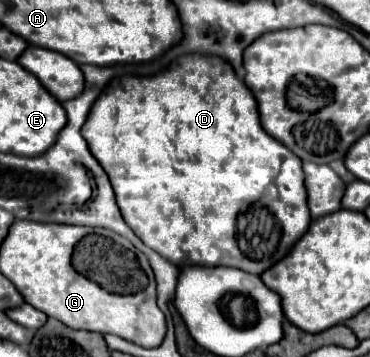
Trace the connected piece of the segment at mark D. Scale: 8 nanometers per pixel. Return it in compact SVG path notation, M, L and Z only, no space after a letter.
M183 55L177 61L173 61L167 69L149 75L121 75L109 81L109 85L99 93L99 97L93 103L91 113L87 115L87 123L81 127L81 135L89 145L91 155L99 161L99 165L109 175L109 181L117 195L117 205L123 213L123 219L127 225L135 231L135 235L153 251L157 251L161 257L169 259L177 267L183 265L225 265L225 267L237 267L247 273L261 275L269 267L273 267L281 257L289 253L289 247L293 247L299 237L307 231L311 217L307 207L307 193L303 185L303 169L301 159L291 153L283 143L273 139L265 133L259 121L257 101L249 87L235 75L229 61L213 55Z

